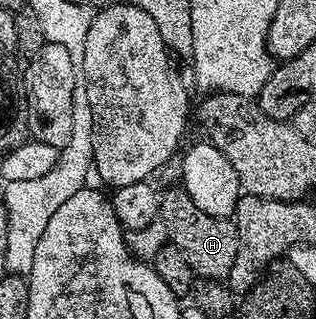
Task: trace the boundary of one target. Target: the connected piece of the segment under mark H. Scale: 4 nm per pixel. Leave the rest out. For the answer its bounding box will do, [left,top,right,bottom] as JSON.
[159,184,238,280]

